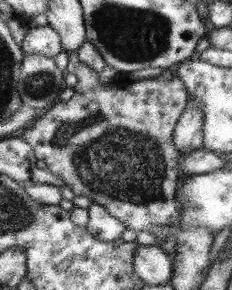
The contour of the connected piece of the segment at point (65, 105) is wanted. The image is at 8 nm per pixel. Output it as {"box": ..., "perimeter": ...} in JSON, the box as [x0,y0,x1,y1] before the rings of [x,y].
{"box":[21,51,191,240],"perimeter":[[[72,51],[68,72],[77,75],[79,79],[78,84],[75,86],[77,90],[75,97],[69,101],[61,100],[52,110],[45,111],[21,135],[28,139],[28,142],[31,142],[37,153],[37,158],[44,160],[52,173],[60,175],[76,195],[87,196],[94,203],[107,207],[113,215],[116,215],[116,218],[120,218],[122,222],[127,223],[130,229],[136,232],[147,230],[155,234],[159,240],[168,239],[172,235],[179,234],[182,230],[182,212],[180,212],[180,206],[176,202],[176,197],[178,197],[178,187],[180,185],[180,160],[182,160],[182,151],[176,144],[176,129],[178,128],[180,119],[188,108],[188,104],[190,104],[191,91],[188,88],[188,84],[180,77],[177,69],[168,70],[161,76],[146,78],[140,81],[131,81],[124,76],[120,76],[111,83],[104,83],[100,80],[100,72],[93,70],[91,66],[80,60],[78,51]]]}

